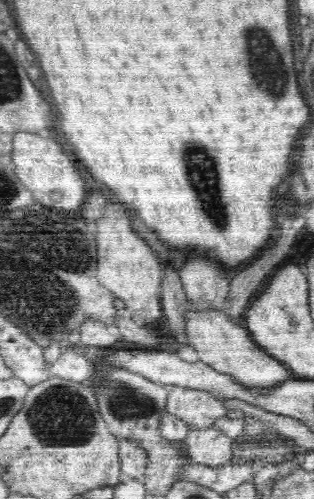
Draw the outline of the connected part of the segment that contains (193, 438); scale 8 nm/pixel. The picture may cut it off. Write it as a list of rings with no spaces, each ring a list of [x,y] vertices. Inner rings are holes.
[[[208,427],[206,430],[191,430],[178,444],[190,461],[206,466],[224,466],[231,464],[235,443],[222,431]]]

